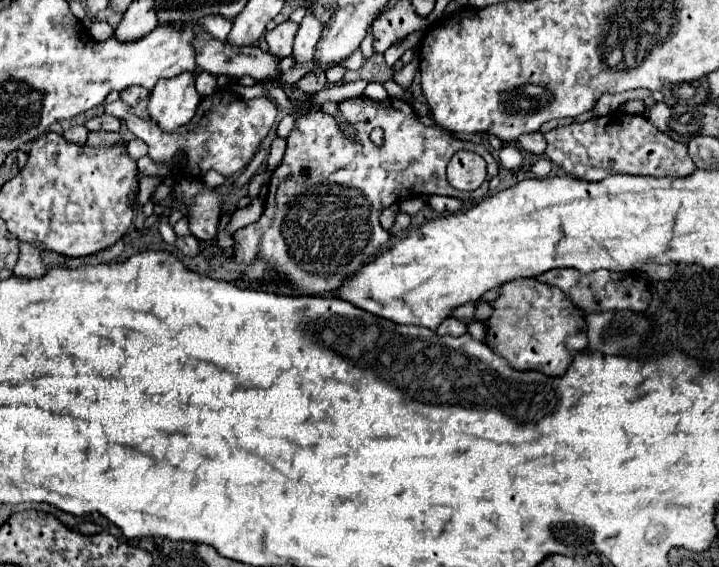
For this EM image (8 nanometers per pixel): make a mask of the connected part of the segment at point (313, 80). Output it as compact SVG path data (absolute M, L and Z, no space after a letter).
M305 74L299 82L297 82L297 88L301 92L305 92L307 96L315 96L317 92L321 92L325 88L325 74Z

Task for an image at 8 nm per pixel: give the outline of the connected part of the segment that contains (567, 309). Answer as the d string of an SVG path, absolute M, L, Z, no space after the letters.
M515 278L503 284L487 324L487 346L503 356L515 370L539 370L547 376L561 376L567 372L571 358L587 348L581 310L559 288L535 278Z

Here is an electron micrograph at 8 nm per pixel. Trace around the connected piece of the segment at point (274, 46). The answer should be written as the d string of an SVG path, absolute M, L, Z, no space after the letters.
M287 20L287 22L283 22L283 24L277 24L275 30L267 32L265 40L267 40L267 44L269 44L271 54L275 54L279 60L287 58L287 56L291 54L293 40L295 40L297 30L299 30L299 26Z

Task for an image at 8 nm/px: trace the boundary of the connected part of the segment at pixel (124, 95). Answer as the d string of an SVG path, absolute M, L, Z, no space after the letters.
M131 86L131 88L127 88L127 90L123 90L121 92L121 100L123 102L127 102L129 106L135 106L135 104L139 104L141 100L145 100L149 96L149 90L147 88L143 88L143 86Z

